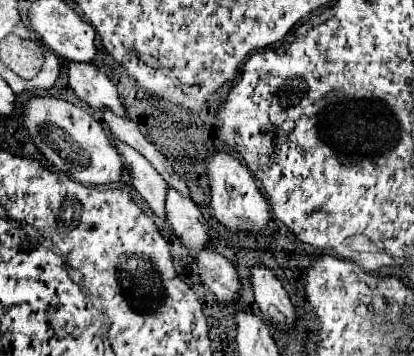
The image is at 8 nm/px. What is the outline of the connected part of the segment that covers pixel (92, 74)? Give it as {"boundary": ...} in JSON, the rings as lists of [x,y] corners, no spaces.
{"boundary":[[[68,61],[68,77],[74,93],[94,111],[110,109],[114,115],[124,115],[126,109],[120,103],[114,83],[94,63]]]}

